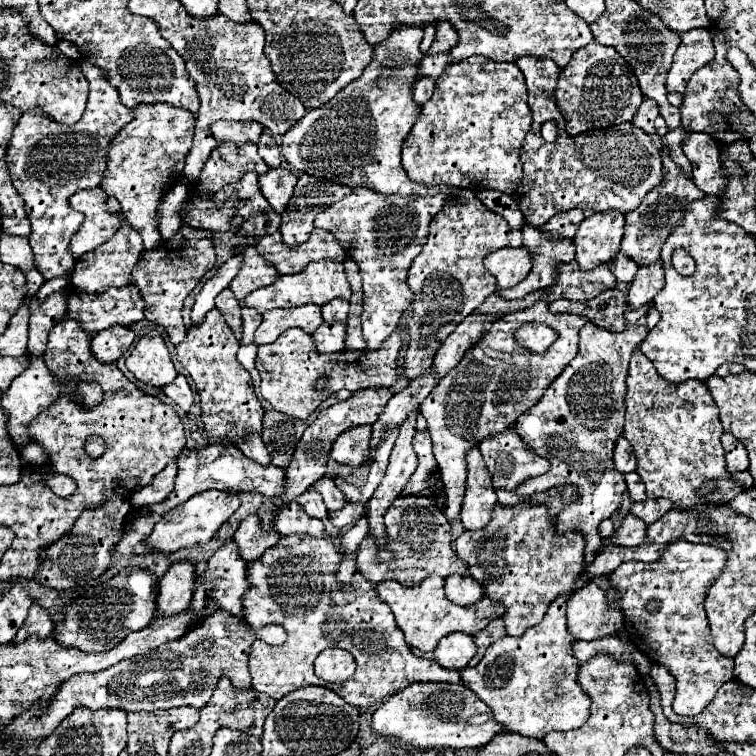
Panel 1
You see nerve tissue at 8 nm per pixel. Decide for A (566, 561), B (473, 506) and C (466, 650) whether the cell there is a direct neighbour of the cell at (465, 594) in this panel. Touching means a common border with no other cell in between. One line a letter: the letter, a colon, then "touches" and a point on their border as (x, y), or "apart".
A: touches (479, 582)
B: apart
C: apart

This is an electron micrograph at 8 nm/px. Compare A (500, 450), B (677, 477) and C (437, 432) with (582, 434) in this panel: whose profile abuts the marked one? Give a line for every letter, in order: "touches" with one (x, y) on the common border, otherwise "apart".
A: touches (535, 454)
B: touches (626, 391)
C: touches (557, 377)

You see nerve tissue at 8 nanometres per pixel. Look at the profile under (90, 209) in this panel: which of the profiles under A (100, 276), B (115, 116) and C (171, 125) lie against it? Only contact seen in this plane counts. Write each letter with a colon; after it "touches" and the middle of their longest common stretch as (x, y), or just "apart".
A: touches (102, 244)
B: touches (78, 211)
C: touches (104, 191)

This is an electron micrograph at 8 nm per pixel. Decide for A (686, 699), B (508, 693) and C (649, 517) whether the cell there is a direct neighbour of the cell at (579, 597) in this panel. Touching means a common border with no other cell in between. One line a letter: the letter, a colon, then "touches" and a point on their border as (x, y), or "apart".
A: touches (623, 616)
B: touches (566, 620)
C: apart

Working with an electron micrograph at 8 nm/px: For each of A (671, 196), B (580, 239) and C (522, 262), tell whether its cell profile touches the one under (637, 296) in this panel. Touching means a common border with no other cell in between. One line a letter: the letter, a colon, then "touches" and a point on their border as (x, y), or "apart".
A: touches (649, 264)
B: apart
C: apart

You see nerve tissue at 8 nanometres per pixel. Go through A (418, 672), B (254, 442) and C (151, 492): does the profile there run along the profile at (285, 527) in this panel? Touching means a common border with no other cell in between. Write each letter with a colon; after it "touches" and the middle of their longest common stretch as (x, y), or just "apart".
A: touches (304, 536)
B: apart
C: apart

